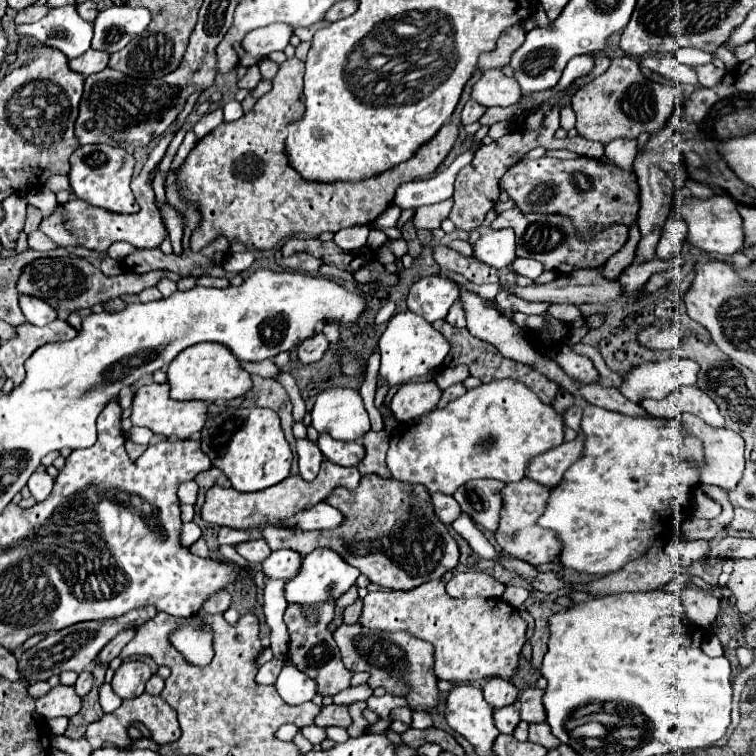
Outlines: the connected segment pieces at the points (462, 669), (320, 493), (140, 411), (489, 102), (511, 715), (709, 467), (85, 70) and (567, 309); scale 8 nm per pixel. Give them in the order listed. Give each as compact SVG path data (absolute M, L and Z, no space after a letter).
M436 579L436 581L430 581L430 583L422 583L410 591L376 591L376 593L368 593L364 597L364 607L362 607L362 615L358 619L360 625L368 627L368 629L378 629L378 631L388 631L388 633L394 633L394 631L408 631L410 635L422 639L422 641L428 641L434 645L434 675L438 679L444 679L444 681L458 681L458 683L466 683L466 681L476 681L476 679L482 679L482 677L504 677L504 679L510 679L514 675L514 669L518 665L518 655L520 655L520 649L522 645L526 643L526 621L518 615L518 611L508 605L504 599L496 599L496 597L474 597L474 599L452 599L446 589L444 589L444 581Z
M324 459L320 473L314 481L302 481L300 475L290 475L286 477L286 481L280 481L278 485L272 485L270 489L262 489L258 493L240 493L232 487L224 489L224 487L214 485L212 489L208 489L206 503L200 509L200 513L208 523L226 525L232 529L264 529L266 525L278 527L278 521L288 521L296 513L314 507L316 503L330 497L330 493L338 487L356 489L360 483L360 477L362 475L358 473L356 467L340 467Z
M168 383L158 385L142 385L138 387L134 399L132 399L132 425L148 427L152 433L160 433L164 437L178 437L178 439L188 439L192 433L202 431L206 423L206 403L202 401L174 401L168 395L170 387Z
M500 69L482 71L480 79L472 87L472 99L484 107L508 107L520 99L520 87L512 77L506 77Z
M504 705L502 709L494 709L494 725L498 727L500 733L512 733L518 723L520 717L514 705Z
M690 413L682 415L682 427L686 433L692 433L692 437L698 437L702 441L704 463L698 467L700 483L710 483L710 485L718 485L724 489L734 489L742 477L742 471L744 471L744 441L742 441L742 437L736 431L726 429L726 427L722 427L722 429L710 427L702 419L698 419L696 415L690 415Z
M88 49L86 53L82 53L80 57L70 61L70 67L82 75L98 73L98 71L106 69L106 65L108 65L108 53L102 53L96 49Z
M564 303L564 305L550 305L548 313L552 317L564 321L564 323L572 323L572 321L576 321L576 319L582 317L582 311L576 305L568 305L568 303Z

